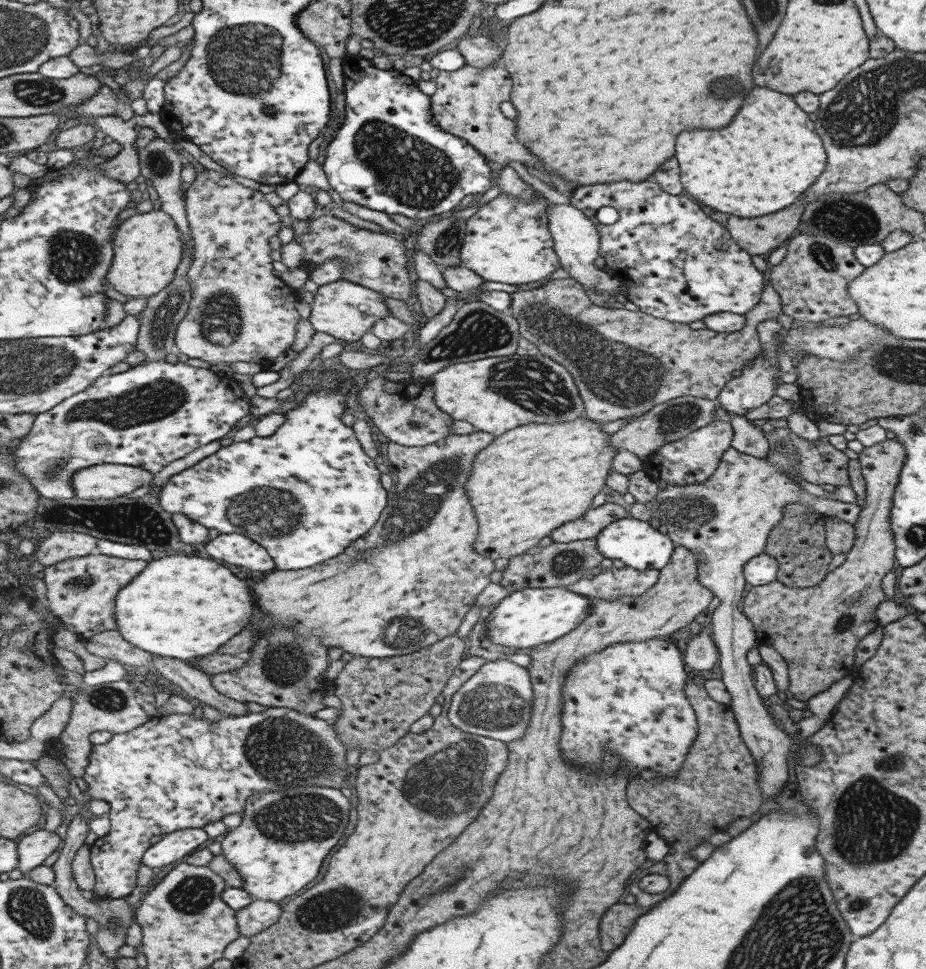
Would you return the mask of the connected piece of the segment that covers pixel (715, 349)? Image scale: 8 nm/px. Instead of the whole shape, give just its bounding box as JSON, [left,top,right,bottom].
[506,277,783,423]

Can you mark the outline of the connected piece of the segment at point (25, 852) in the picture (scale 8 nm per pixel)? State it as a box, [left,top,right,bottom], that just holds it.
[18,828,62,873]

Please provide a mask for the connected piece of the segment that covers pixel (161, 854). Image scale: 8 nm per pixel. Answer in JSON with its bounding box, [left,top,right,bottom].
[142,828,209,868]

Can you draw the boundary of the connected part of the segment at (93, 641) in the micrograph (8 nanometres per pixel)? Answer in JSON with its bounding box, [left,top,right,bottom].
[80,630,154,671]

